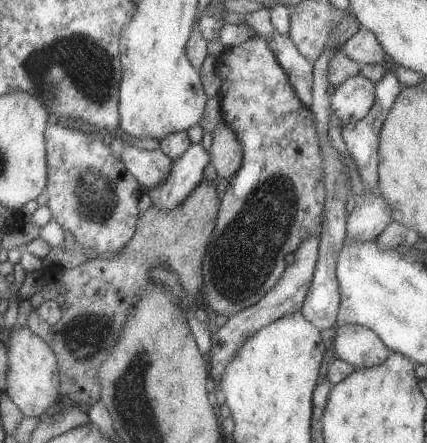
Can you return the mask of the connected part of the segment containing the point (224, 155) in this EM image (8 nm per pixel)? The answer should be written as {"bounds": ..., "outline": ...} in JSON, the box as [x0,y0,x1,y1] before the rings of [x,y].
{"bounds":[208,120,241,180],"outline":[[[224,120],[215,126],[213,144],[208,152],[210,163],[216,168],[219,178],[229,180],[241,168],[241,143],[235,131]]]}

